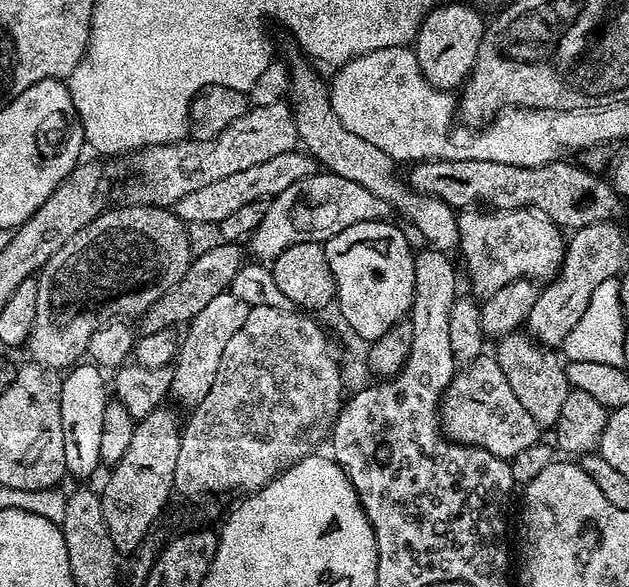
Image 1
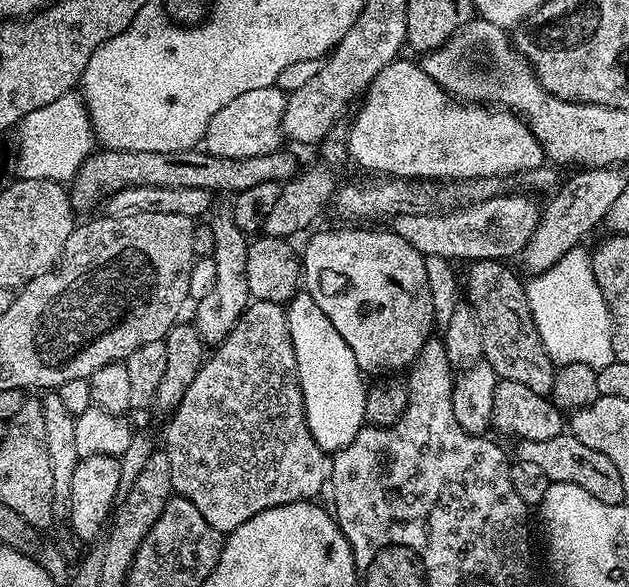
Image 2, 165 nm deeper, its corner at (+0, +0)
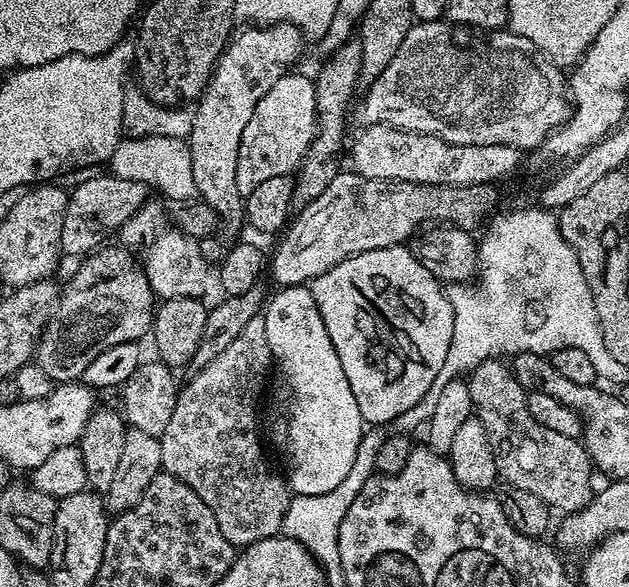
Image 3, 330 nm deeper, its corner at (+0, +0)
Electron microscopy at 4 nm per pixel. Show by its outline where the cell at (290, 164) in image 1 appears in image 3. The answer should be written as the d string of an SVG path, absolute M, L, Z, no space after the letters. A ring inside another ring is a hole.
M111 174L104 176L92 176L89 180L84 180L76 189L68 192L68 205L65 210L65 218L62 223L62 234L60 251L65 257L76 256L75 258L83 258L97 247L98 241L96 236L100 236L103 232L115 233L127 222L127 220L138 211L144 204L149 203L150 188L138 181L118 178Z

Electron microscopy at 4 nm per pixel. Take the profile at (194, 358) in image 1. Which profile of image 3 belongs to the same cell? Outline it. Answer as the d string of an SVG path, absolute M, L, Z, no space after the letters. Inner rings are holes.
M265 24L263 26L240 26L229 36L224 51L216 60L216 67L212 70L212 78L199 100L195 101L188 126L186 139L191 157L191 169L194 170L194 186L199 199L214 210L220 220L219 231L223 239L228 242L235 241L240 232L240 227L245 227L244 197L238 190L238 146L242 146L242 130L246 130L246 122L254 115L254 106L262 102L266 90L278 82L278 78L289 75L293 71L292 63L300 56L300 40L302 33L293 24Z

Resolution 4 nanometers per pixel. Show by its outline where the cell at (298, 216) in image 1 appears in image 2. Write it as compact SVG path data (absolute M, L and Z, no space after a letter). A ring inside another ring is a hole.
M512 192L501 194L483 200L477 204L465 204L462 208L451 210L433 210L431 212L402 212L399 216L391 217L391 231L397 232L414 250L418 250L426 258L448 262L447 260L464 260L471 262L474 260L502 260L511 261L511 256L519 257L524 251L524 247L530 242L530 234L538 226L542 215L541 205L535 204L528 196L519 196L518 193Z

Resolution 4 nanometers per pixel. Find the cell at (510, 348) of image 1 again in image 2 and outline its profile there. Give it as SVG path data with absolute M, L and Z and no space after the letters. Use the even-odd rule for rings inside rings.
M474 260L467 265L468 273L462 276L462 292L466 295L466 303L472 308L476 315L476 321L482 334L483 359L496 371L497 377L510 382L522 382L534 394L548 396L552 390L556 368L552 360L546 354L546 346L542 346L542 338L534 326L534 318L530 314L528 305L528 294L525 285L508 269L509 265L502 260Z

